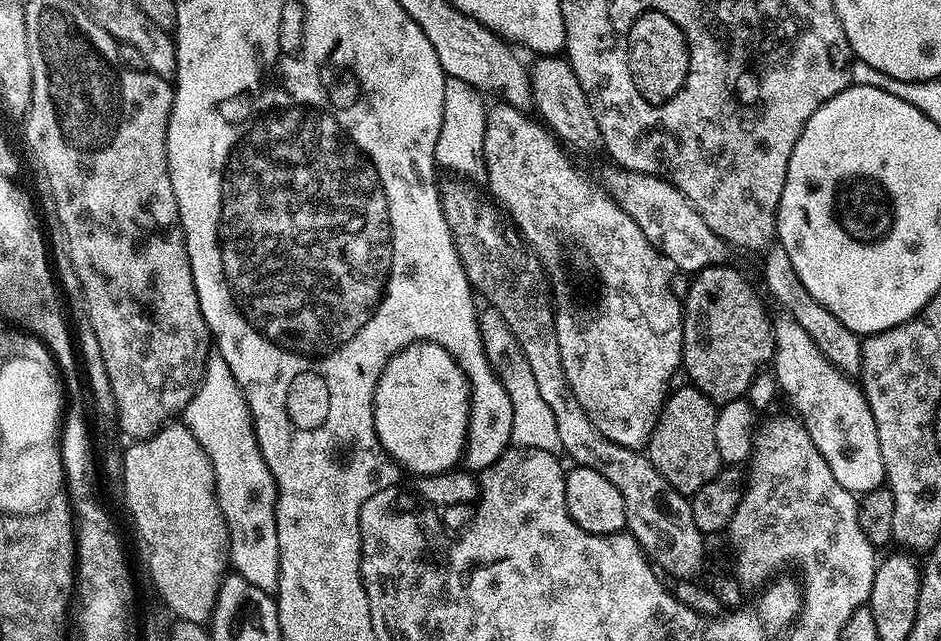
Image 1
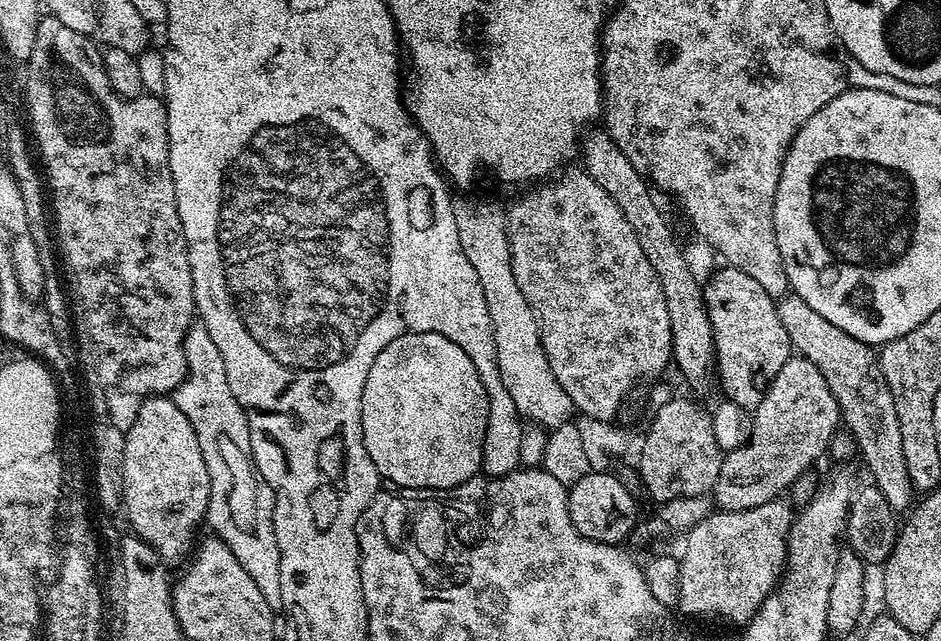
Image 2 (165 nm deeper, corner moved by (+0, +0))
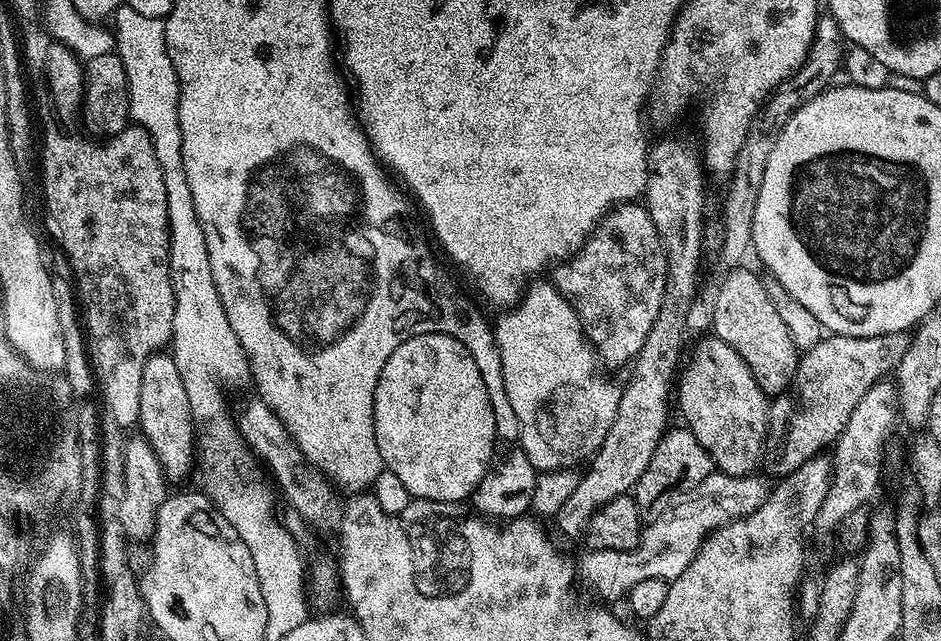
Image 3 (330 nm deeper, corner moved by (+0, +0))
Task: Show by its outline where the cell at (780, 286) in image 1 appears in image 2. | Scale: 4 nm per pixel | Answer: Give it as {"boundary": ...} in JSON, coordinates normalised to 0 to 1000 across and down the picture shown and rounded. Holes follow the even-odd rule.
{"boundary":[[[848,460],[828,463],[825,468],[825,482],[827,496],[831,496],[831,509],[835,513],[845,554],[855,555],[861,565],[865,565],[865,571],[869,571],[869,577],[874,577],[874,590],[878,590],[878,602],[882,602],[882,615],[886,615],[893,635],[896,666],[900,679],[905,682],[909,704],[918,716],[918,724],[927,741],[926,754],[937,768],[950,800],[964,800],[971,785],[971,763],[967,752],[967,739],[963,739],[963,715],[959,710],[959,677],[954,677],[954,643],[950,640],[950,621],[946,615],[946,602],[942,602],[942,590],[935,576],[932,544],[899,521],[899,515],[891,515],[886,502],[861,484],[861,477],[857,477],[857,471],[852,471],[852,465]]]}

